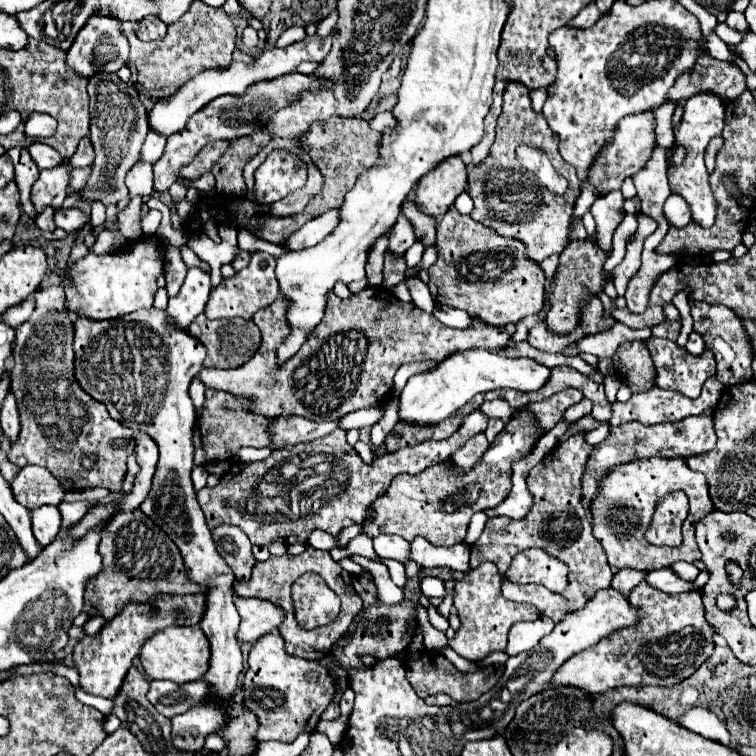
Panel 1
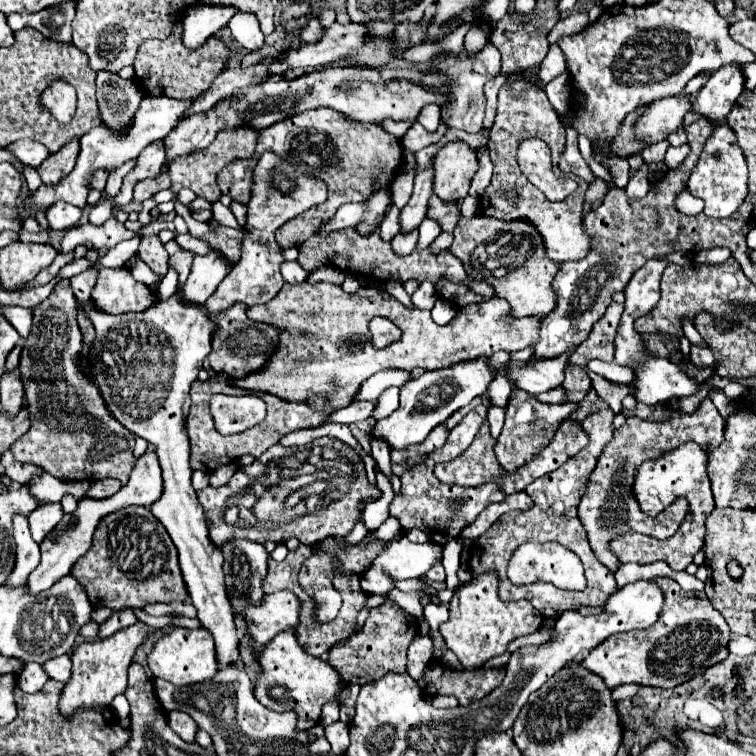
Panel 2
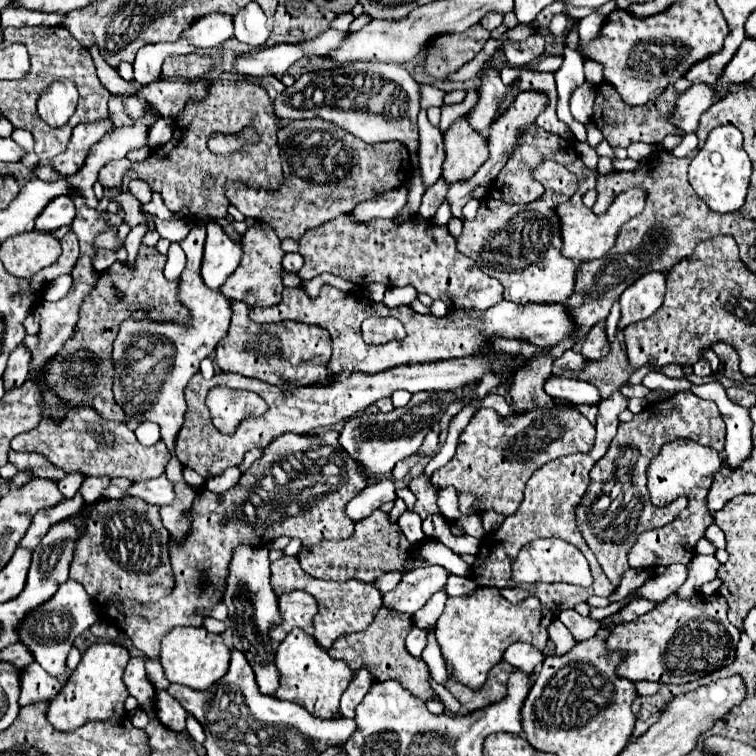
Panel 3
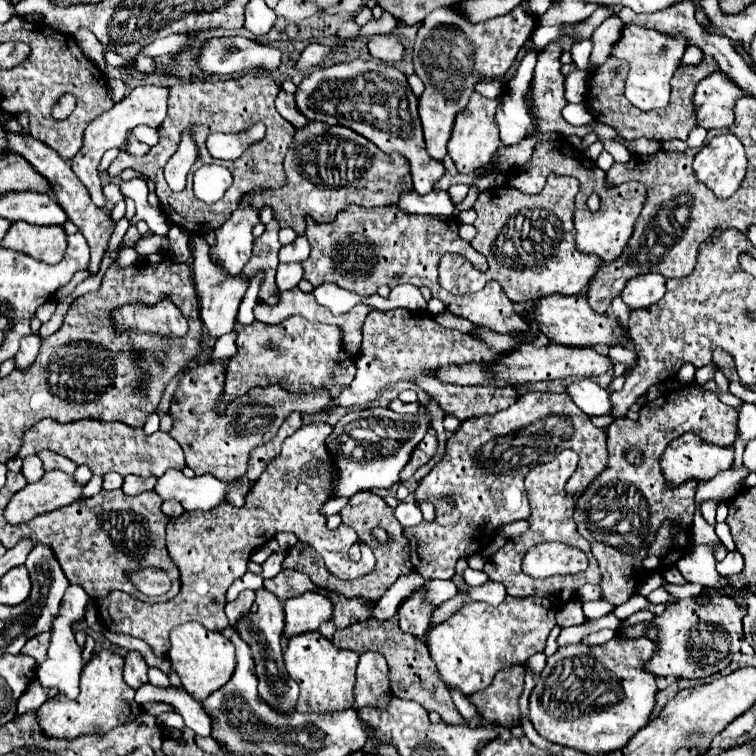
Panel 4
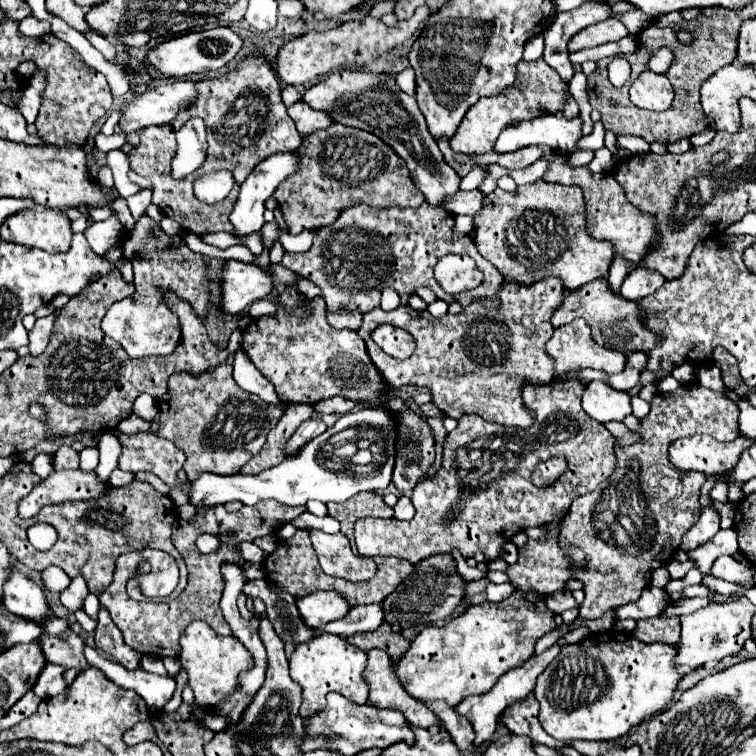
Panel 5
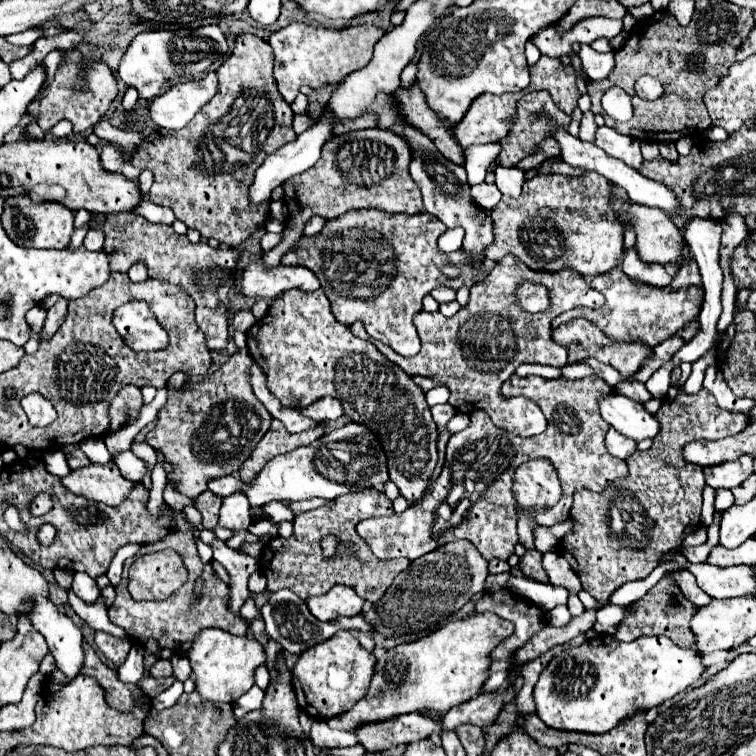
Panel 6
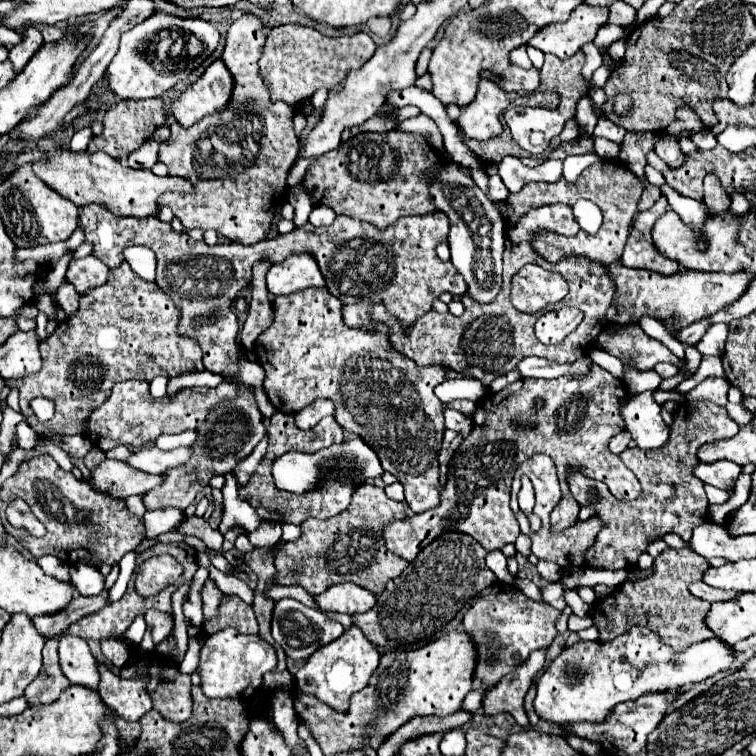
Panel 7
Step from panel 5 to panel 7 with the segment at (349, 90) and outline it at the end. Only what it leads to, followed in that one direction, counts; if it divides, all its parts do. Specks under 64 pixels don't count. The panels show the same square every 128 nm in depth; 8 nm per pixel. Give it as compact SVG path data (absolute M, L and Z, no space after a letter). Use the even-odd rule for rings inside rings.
M456 164L444 166L432 184L432 200L440 212L450 218L448 244L452 264L466 280L466 294L476 302L492 302L502 288L502 252L504 252L504 220L488 202L474 180L458 170Z

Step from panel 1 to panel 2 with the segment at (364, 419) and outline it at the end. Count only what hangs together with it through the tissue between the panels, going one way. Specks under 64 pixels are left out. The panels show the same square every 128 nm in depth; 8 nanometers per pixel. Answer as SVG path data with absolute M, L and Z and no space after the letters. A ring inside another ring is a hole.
M388 388L384 392L384 396L380 396L380 400L376 402L376 410L374 410L374 418L380 420L384 416L390 416L400 404L400 390L398 388Z

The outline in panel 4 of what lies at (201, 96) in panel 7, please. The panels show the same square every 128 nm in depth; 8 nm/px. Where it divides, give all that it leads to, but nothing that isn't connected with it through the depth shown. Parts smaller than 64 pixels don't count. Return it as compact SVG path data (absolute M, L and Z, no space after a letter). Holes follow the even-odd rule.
M136 86L128 96L124 96L118 104L114 104L112 110L104 112L104 116L96 118L84 132L84 148L72 158L72 170L80 178L80 182L86 186L92 202L100 208L106 206L106 196L102 192L100 176L98 176L98 166L102 160L102 154L110 148L118 148L126 142L126 136L132 128L146 124L146 126L160 126L164 116L166 116L166 106L168 106L168 96L170 88L162 86Z

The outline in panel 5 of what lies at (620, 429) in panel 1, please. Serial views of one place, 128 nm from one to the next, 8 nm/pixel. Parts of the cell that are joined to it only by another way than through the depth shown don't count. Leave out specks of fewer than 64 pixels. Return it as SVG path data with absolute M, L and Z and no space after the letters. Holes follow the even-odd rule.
M688 382L674 392L660 392L654 396L652 410L648 416L642 418L642 426L638 430L638 434L642 436L642 442L628 446L624 450L616 448L616 458L618 458L616 472L610 476L610 480L606 480L600 488L596 488L596 492L578 496L572 502L568 514L564 516L564 520L560 524L560 536L558 536L560 546L562 548L582 548L586 554L584 566L572 564L572 568L570 568L572 576L584 584L584 592L586 592L586 598L584 598L582 606L578 608L576 620L598 620L610 608L638 600L640 592L650 582L652 570L660 568L662 560L664 560L664 564L670 562L672 554L680 546L684 532L688 532L700 518L702 506L700 506L698 498L700 498L700 488L706 482L706 476L700 472L682 472L682 470L674 468L668 460L668 446L678 438L694 435L710 435L720 442L730 442L740 434L738 414L740 414L740 410L732 400L728 400L726 396L716 396L716 392L704 388L696 382ZM628 516L644 518L642 532L634 532L632 528L628 528L628 526L632 526L632 520Z

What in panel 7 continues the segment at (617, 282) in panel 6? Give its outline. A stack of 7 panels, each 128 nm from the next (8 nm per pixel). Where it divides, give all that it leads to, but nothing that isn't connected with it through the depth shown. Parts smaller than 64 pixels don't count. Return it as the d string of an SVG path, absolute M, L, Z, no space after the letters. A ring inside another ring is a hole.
M622 264L610 266L612 280L616 284L616 296L612 300L610 310L606 312L608 322L612 324L630 324L638 322L642 314L648 314L656 320L676 318L680 320L680 328L686 324L692 324L696 320L702 320L704 316L710 316L712 312L718 312L732 302L736 302L750 286L752 274L748 272L734 272L734 274L722 274L722 272L698 272L698 270L684 270L676 272L672 276L660 276L658 272L650 270L634 270L624 268ZM560 308L546 312L536 322L536 338L542 340L542 344L560 344L570 332L578 328L582 322L582 312L574 308Z

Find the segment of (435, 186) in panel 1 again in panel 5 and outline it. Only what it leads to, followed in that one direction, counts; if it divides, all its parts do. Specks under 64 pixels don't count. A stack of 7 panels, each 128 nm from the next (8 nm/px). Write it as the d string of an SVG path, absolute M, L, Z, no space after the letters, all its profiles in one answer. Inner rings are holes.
M542 58L540 60L526 62L521 60L517 64L516 86L508 88L508 92L502 92L498 96L484 96L480 98L464 116L460 122L456 134L450 138L450 146L454 152L464 154L484 154L494 148L494 142L498 134L516 122L532 120L536 118L536 112L540 106L544 106L548 112L560 112L566 104L566 100L572 94L568 92L568 82L560 80L558 72L550 68Z

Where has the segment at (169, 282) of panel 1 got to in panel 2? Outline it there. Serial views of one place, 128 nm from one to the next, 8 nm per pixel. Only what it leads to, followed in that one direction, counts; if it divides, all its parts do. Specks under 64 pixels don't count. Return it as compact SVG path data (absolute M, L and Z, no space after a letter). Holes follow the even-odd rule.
M180 250L180 252L176 252L174 256L170 256L170 266L174 266L176 270L178 270L178 284L182 286L184 282L186 282L186 278L188 278L188 274L190 274L190 266L192 266L192 258L194 258L194 252L190 252L190 250Z

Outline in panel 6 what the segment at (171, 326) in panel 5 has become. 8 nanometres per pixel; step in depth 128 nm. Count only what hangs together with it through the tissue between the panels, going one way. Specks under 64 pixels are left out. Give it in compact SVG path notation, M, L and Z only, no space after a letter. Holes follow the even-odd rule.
M122 212L122 214L112 214L104 216L104 222L98 222L98 218L92 214L90 218L90 228L98 230L104 234L104 254L110 260L110 270L128 270L136 260L144 260L148 266L148 276L158 278L170 284L180 286L194 302L196 302L196 324L206 336L206 346L212 352L220 352L228 344L228 294L234 288L236 272L238 272L238 262L240 262L240 252L236 248L210 248L206 240L200 240L198 244L192 244L186 236L180 236L172 230L172 226L164 224L152 224L144 216L136 212ZM144 301L120 306L114 311L112 322L124 342L136 352L163 350L167 346L167 332Z

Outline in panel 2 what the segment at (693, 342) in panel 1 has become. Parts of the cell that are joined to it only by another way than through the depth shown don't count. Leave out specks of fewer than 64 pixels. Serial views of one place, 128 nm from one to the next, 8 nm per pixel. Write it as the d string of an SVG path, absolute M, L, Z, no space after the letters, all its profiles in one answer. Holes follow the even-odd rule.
M692 346L692 352L690 352L690 358L694 362L694 366L698 368L714 368L714 356L710 352L710 348L696 348Z

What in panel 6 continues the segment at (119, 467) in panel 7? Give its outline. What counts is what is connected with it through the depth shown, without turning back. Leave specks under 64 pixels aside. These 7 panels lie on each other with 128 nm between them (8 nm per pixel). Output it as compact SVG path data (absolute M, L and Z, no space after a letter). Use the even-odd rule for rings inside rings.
M114 462L90 464L80 470L72 470L72 474L62 480L62 484L78 496L108 506L118 506L136 486L136 482L120 474Z

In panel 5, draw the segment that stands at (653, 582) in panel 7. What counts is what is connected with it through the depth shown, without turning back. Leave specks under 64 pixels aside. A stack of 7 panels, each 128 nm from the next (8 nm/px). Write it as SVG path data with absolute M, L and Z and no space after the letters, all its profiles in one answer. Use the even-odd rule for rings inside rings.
M648 618L648 620L638 620L632 636L642 642L666 642L672 646L680 644L680 618Z

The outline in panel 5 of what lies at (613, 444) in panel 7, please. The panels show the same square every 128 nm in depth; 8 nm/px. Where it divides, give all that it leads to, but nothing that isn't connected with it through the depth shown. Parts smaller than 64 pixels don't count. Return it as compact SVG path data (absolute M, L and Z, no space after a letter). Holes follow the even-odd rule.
M612 422L612 424L606 424L606 428L610 430L610 434L614 436L616 440L616 446L630 446L630 444L636 444L638 442L638 436L632 434L622 422Z

